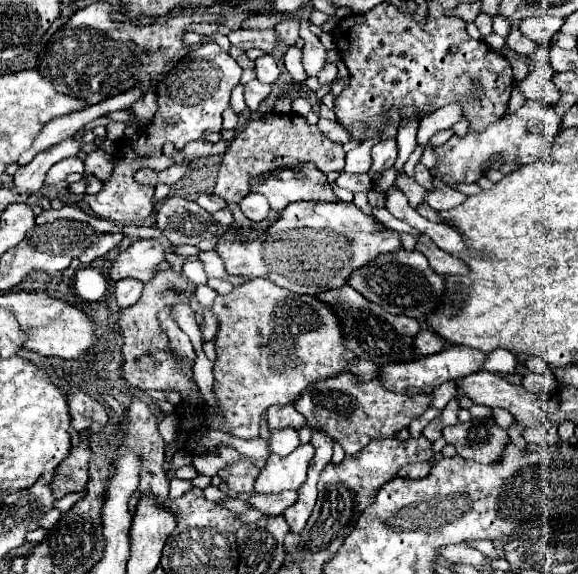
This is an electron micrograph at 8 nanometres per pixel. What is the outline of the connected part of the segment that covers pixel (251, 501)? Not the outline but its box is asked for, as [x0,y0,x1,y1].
[246,491,298,515]

